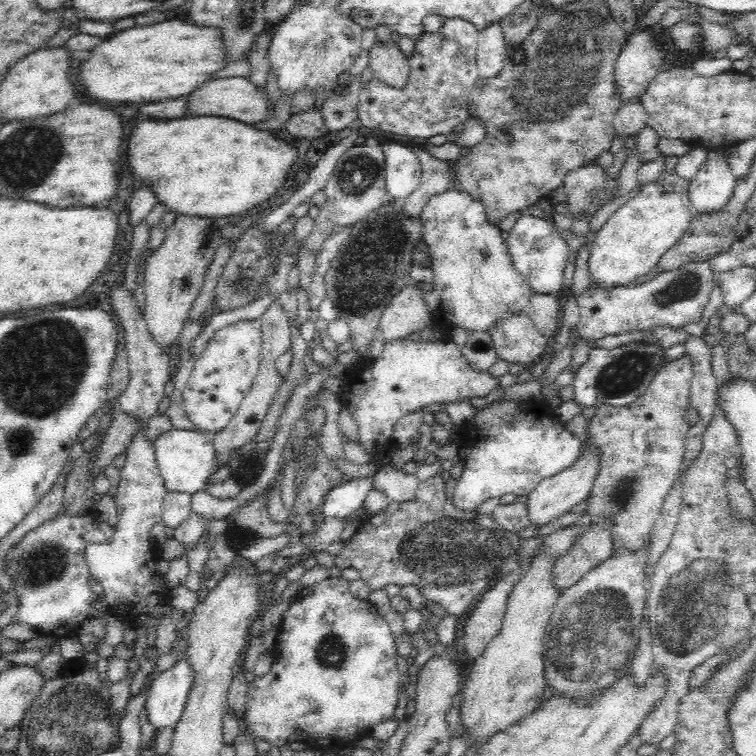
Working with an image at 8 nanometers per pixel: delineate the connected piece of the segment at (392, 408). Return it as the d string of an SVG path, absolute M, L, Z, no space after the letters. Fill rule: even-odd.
M408 338L385 343L379 357L374 358L372 368L360 372L358 382L350 386L346 384L346 390L340 394L342 408L346 408L356 426L358 426L358 444L369 457L369 462L382 463L385 458L390 457L399 446L392 440L393 428L396 422L407 413L412 413L423 408L427 404L449 403L469 398L480 398L486 396L498 384L497 379L488 377L488 373L476 373L468 369L466 359L461 354L461 349L449 340L444 341L411 341Z

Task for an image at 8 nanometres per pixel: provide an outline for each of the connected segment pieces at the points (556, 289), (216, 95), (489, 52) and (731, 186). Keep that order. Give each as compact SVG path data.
M521 216L508 231L507 247L514 268L530 285L530 288L540 294L560 295L564 290L562 278L568 260L569 246L556 231L547 217Z
M234 76L234 78L209 79L200 84L196 90L190 92L190 96L186 96L184 102L185 116L215 116L225 119L236 120L241 123L258 123L265 120L267 114L267 99L265 92L256 89L251 82L242 76Z
M498 23L481 30L477 36L477 68L481 79L496 77L502 72L507 54L502 29Z
M709 151L706 162L689 184L689 201L694 215L718 216L720 211L731 201L738 179L733 175L722 152Z

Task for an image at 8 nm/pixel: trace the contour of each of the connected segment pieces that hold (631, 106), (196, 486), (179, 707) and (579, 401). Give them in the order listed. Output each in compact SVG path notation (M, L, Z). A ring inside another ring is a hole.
M638 101L622 105L612 121L613 138L632 138L647 126L648 115Z
M176 428L154 440L155 462L167 492L192 496L192 494L206 489L206 484L213 474L212 464L216 459L213 442L214 438L210 433Z
M178 661L151 684L144 712L152 728L174 726L182 715L190 690L190 667Z
M646 338L613 349L593 348L584 364L580 364L573 373L572 403L582 407L596 406L600 402L616 405L632 402L648 388L655 370L664 364L663 351L656 341L649 341ZM645 340L648 342L645 343Z

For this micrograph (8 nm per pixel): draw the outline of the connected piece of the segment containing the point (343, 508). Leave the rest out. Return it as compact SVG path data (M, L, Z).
M349 479L336 485L324 500L322 511L325 516L343 519L364 502L371 491L371 480Z

